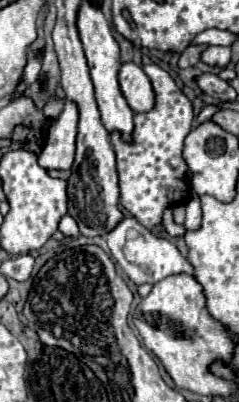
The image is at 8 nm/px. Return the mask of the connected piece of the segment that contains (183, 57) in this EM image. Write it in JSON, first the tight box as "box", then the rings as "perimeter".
{"box":[178,44,206,68],"perimeter":[[[198,44],[188,46],[188,48],[180,54],[178,66],[180,66],[180,68],[190,68],[190,66],[194,66],[194,64],[200,60],[200,54],[202,54],[202,50],[204,50],[204,48],[206,48],[204,44],[202,44],[202,46],[198,46]]]}

